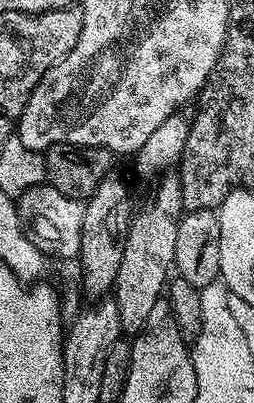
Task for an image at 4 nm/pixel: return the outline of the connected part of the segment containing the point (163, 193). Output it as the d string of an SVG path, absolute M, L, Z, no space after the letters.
M176 173L165 174L160 181L144 211L139 210L132 216L132 224L126 237L126 253L122 253L122 265L118 265L114 298L120 314L120 330L124 333L139 333L144 330L144 324L150 317L150 309L154 309L154 305L161 302L165 294L166 284L170 279L168 270L171 272L176 262L176 224L180 216L185 214L182 185Z

